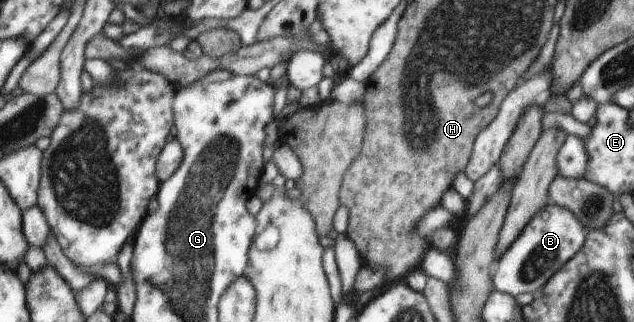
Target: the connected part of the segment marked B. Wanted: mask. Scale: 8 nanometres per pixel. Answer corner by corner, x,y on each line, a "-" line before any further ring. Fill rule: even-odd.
548,202
539,209
497,258
493,289
511,295
536,294
584,245
584,226
565,207

